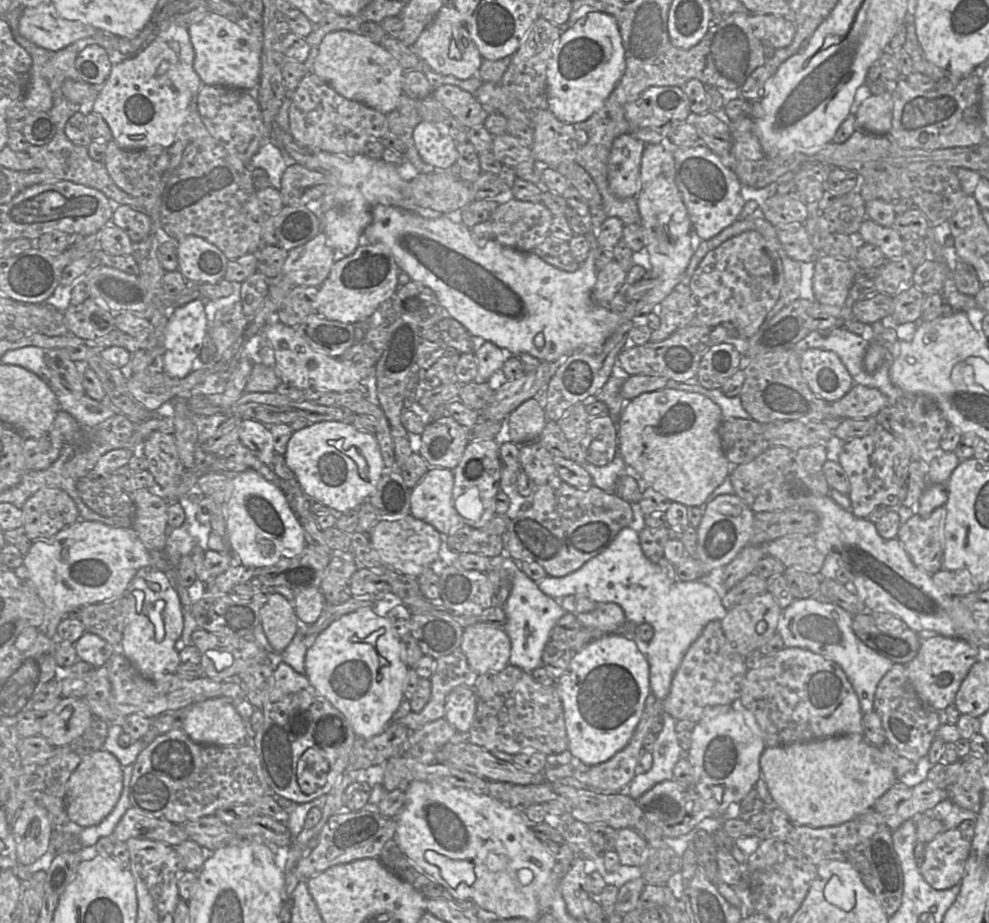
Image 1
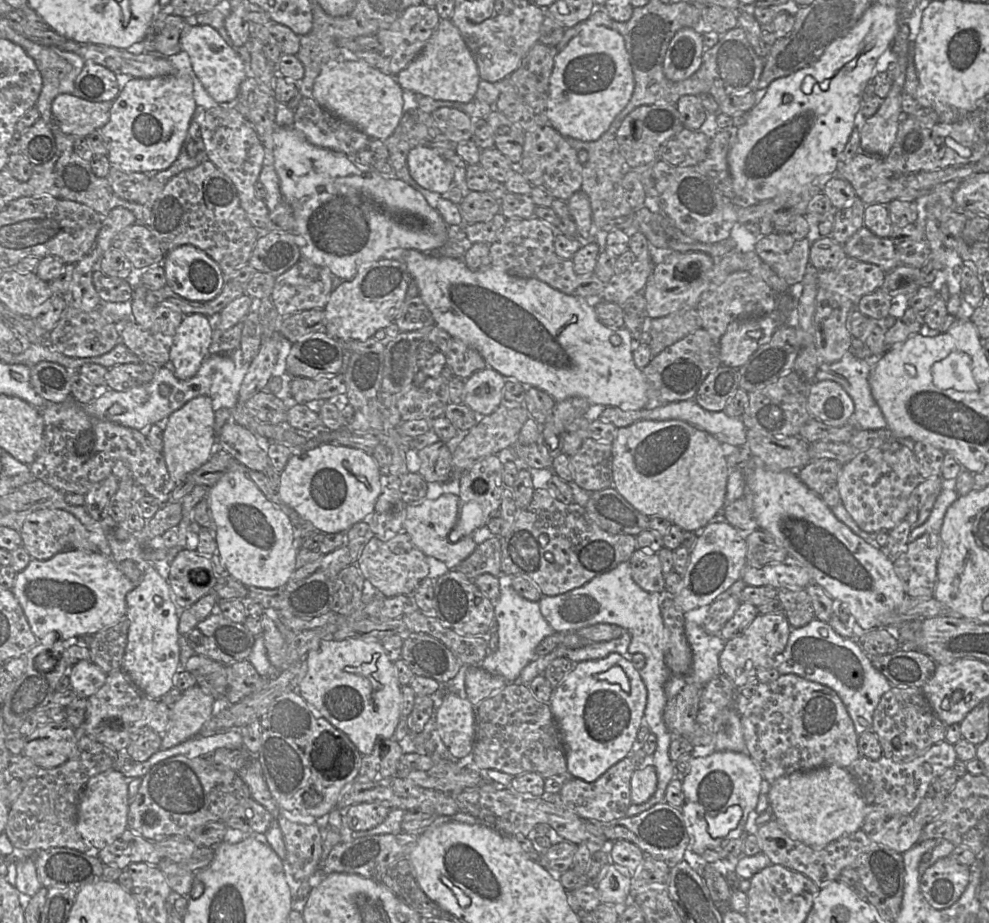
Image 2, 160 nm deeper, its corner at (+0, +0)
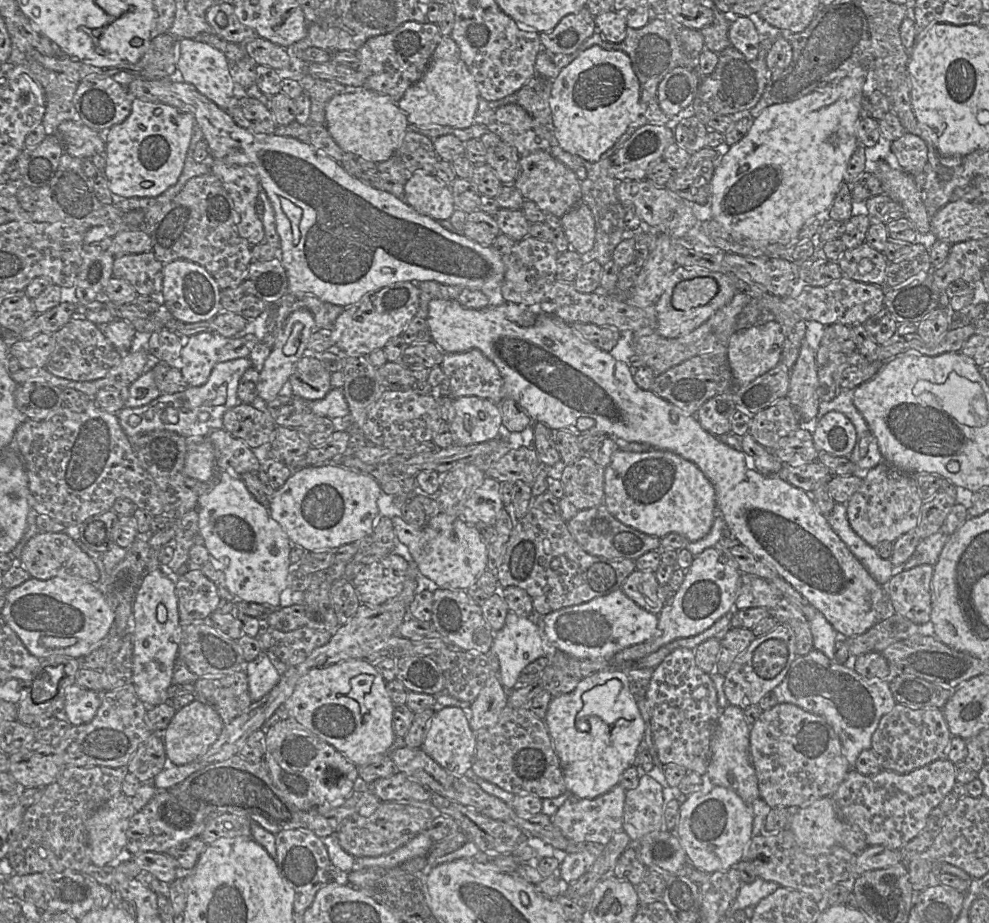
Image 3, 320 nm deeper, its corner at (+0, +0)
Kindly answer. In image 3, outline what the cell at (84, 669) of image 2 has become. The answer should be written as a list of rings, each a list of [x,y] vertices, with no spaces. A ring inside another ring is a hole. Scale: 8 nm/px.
[[[74,683],[65,690],[65,713],[69,722],[78,726],[90,722],[101,703],[101,694]]]

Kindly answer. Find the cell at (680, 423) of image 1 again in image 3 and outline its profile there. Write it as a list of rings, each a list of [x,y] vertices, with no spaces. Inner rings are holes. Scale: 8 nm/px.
[[[618,449],[612,456],[611,462],[605,468],[604,472],[604,504],[608,511],[621,523],[630,526],[642,533],[662,538],[669,533],[677,533],[688,541],[697,541],[704,538],[712,528],[716,513],[717,513],[717,502],[716,492],[714,486],[704,473],[691,461],[684,459],[680,455],[661,449],[648,449],[642,452],[631,452]]]

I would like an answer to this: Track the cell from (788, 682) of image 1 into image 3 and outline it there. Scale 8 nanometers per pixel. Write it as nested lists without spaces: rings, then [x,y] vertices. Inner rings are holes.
[[[777,703],[763,711],[750,726],[750,754],[760,797],[770,808],[799,809],[821,798],[831,797],[850,770],[841,742],[827,721],[789,703]]]

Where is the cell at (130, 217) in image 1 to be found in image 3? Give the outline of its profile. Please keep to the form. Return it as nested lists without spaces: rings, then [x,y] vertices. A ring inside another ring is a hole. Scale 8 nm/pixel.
[[[154,252],[114,258],[113,276],[127,281],[137,295],[161,295],[164,265]]]

